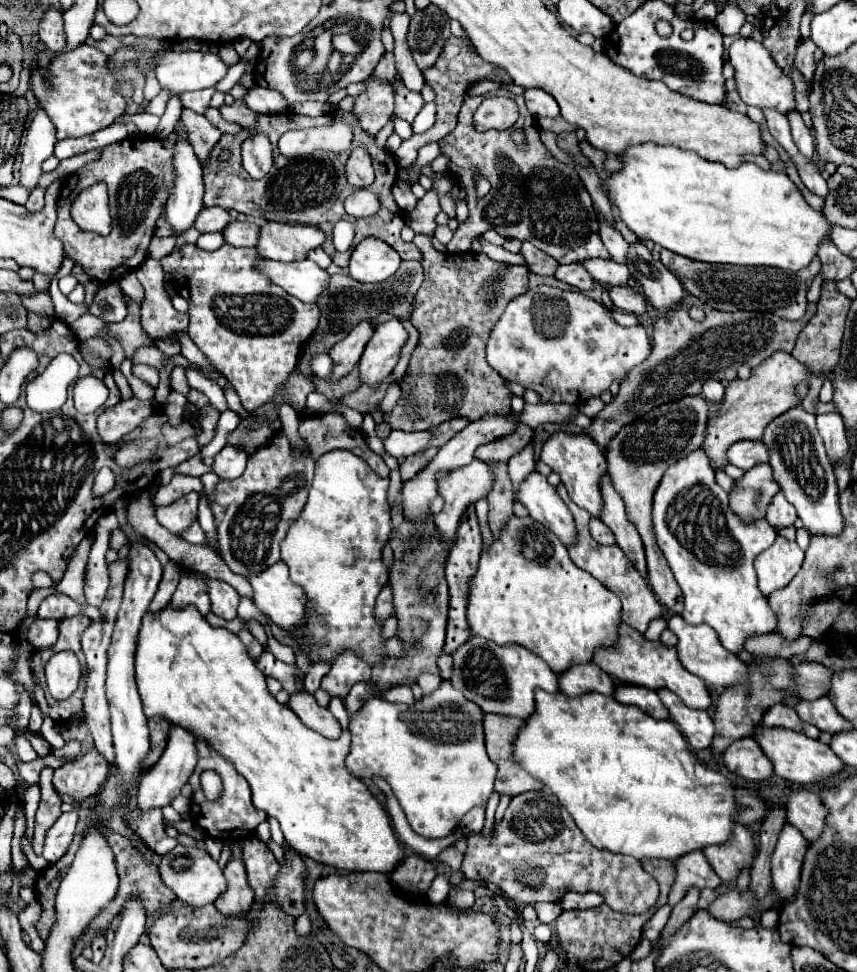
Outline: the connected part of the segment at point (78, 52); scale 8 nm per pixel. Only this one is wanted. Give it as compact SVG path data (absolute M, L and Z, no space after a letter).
M80 45L80 47L74 49L72 53L64 53L64 55L60 55L60 57L54 59L52 69L50 69L52 79L48 81L48 85L52 83L52 89L54 89L54 91L48 93L48 101L44 101L44 109L48 109L48 115L52 117L52 123L54 123L56 129L58 129L58 139L60 139L60 141L62 141L62 139L70 139L70 137L84 137L84 135L90 135L90 133L94 133L94 131L100 131L100 129L112 125L114 119L120 117L120 115L126 111L126 101L124 101L124 97L122 97L122 95L116 95L116 93L112 91L112 83L114 83L114 81L120 81L120 79L130 81L130 79L132 79L132 83L134 83L134 103L138 103L138 105L144 103L144 93L142 93L142 89L144 89L144 75L142 75L140 69L136 67L136 61L128 61L122 69L116 69L116 75L114 75L114 71L108 67L108 61L110 61L108 55L104 55L102 51L98 51L98 49L90 47L90 45Z

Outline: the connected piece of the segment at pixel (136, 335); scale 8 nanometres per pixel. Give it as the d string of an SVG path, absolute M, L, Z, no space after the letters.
M126 299L128 303L128 315L124 321L110 325L112 333L116 333L116 337L120 337L120 343L124 345L126 357L132 359L132 355L136 353L136 349L152 345L154 341L148 337L148 333L142 329L140 325L140 303L134 299Z

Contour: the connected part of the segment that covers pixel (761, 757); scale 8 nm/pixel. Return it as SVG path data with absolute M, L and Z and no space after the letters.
M752 737L734 741L724 751L724 763L732 773L748 781L764 781L774 773L772 761L764 755L762 747Z

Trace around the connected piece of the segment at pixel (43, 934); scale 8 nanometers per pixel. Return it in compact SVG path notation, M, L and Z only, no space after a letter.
M78 833L68 849L68 853L54 865L48 865L44 867L42 871L38 871L36 875L36 883L34 883L34 891L36 891L36 899L38 903L42 905L42 915L36 923L36 929L38 929L38 935L42 941L48 939L48 933L50 933L50 927L54 925L54 917L56 917L56 891L60 887L60 881L62 877L68 873L72 861L74 861L74 855L82 843L82 833Z

